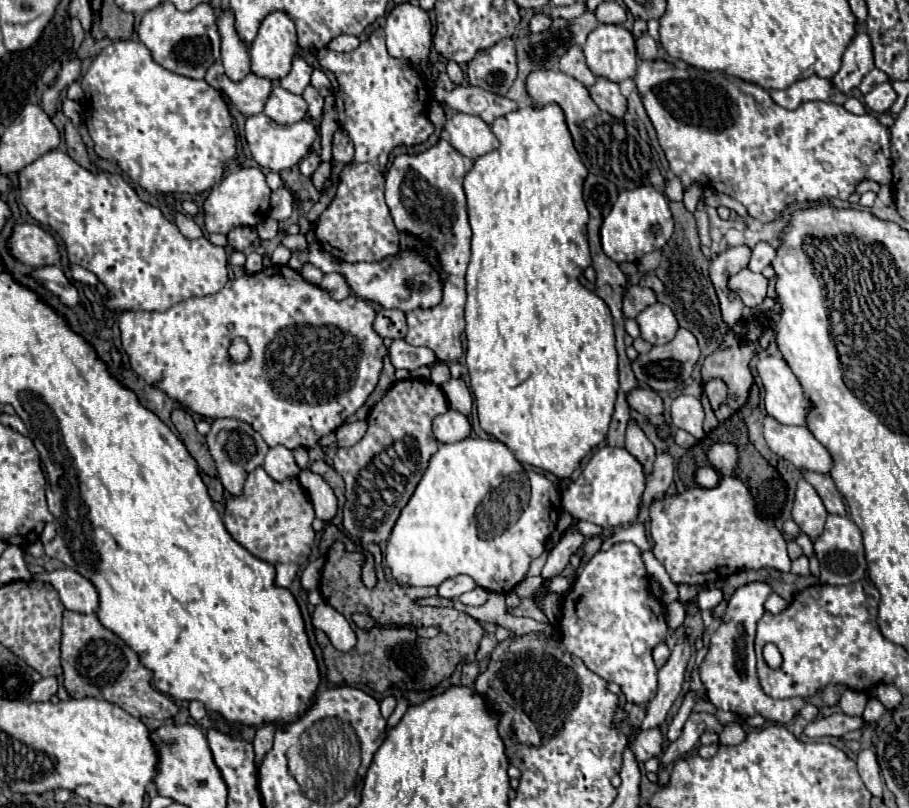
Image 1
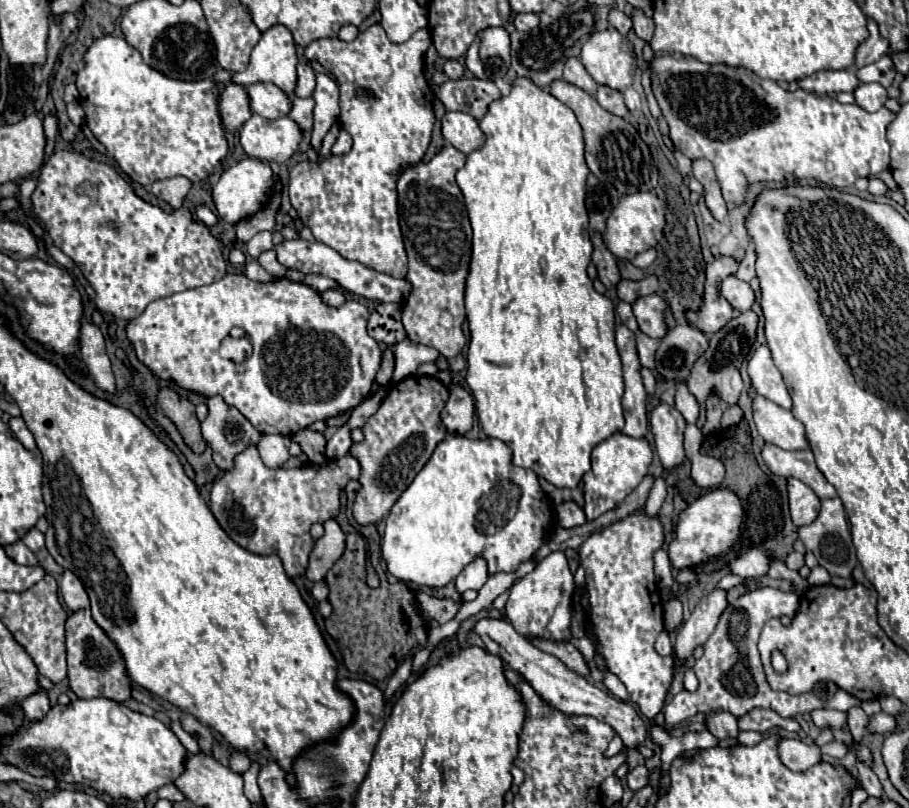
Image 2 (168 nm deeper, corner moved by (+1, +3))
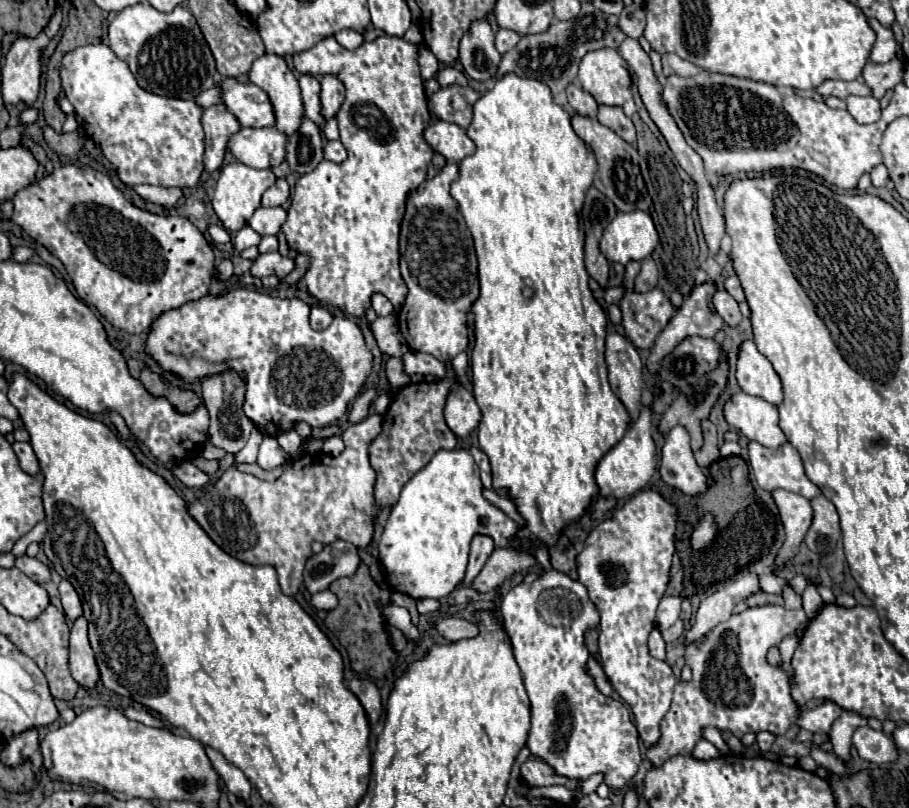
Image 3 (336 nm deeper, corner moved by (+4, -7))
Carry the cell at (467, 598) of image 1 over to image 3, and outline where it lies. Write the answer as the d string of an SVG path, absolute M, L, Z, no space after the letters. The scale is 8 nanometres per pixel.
M420 599L418 601L418 613L420 615L430 615L434 611L438 611L442 607L442 603L438 599Z

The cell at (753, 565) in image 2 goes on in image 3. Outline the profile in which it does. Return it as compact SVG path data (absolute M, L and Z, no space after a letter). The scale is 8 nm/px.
M776 489L772 495L778 505L784 529L786 529L786 541L776 555L776 567L782 567L784 563L788 563L794 557L804 535L810 529L812 505L806 497L798 495L798 493L784 491L784 489Z

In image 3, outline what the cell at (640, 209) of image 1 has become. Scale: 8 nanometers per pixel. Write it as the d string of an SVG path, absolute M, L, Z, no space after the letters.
M630 211L618 213L604 229L600 251L608 261L628 265L630 261L642 261L652 255L658 243L658 231L650 213Z

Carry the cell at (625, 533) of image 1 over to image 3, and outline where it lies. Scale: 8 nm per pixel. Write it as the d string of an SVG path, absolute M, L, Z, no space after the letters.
M680 425L666 433L660 461L660 477L666 485L674 485L686 495L696 495L706 491L706 477L694 461L688 431Z

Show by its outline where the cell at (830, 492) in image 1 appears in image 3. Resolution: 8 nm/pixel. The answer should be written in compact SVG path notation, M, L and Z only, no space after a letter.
M750 441L748 455L750 455L752 473L762 489L766 491L786 489L804 495L806 499L814 499L822 493L806 477L802 459L790 443L784 443L778 449L768 449L756 441Z

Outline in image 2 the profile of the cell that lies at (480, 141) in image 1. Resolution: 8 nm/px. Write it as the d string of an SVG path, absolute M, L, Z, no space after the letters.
M449 111L441 119L443 139L449 141L461 153L471 153L485 143L485 135L479 129L479 123L467 113Z

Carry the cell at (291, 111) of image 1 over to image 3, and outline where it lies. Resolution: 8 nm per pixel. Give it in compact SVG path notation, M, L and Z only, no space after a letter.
M224 79L220 83L224 105L240 121L242 127L272 127L276 115L268 95L254 83L238 83L236 79Z

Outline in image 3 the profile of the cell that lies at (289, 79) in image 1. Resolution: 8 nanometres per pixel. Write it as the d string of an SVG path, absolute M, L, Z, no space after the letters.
M300 75L300 89L304 101L304 115L312 119L316 125L324 125L320 115L320 83L312 75Z

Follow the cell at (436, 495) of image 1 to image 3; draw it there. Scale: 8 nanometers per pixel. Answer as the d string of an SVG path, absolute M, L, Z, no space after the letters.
M466 449L438 451L432 461L420 469L402 489L398 503L392 507L390 517L384 525L384 533L380 539L380 563L386 571L388 583L392 591L406 593L414 599L444 599L452 593L456 585L462 583L468 563L470 543L476 535L488 535L494 539L498 549L518 547L522 541L518 537L518 525L504 513L484 499L480 483L480 469Z

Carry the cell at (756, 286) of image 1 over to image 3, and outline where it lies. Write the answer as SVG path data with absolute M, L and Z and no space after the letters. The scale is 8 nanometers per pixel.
M726 289L716 291L712 303L714 303L714 309L718 311L718 315L720 315L730 327L736 327L736 325L742 321L742 313L740 313L740 309L738 309L738 303L734 301L734 297L732 297Z

